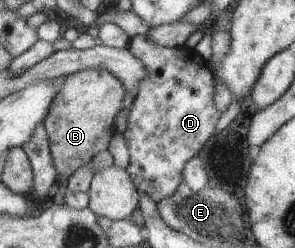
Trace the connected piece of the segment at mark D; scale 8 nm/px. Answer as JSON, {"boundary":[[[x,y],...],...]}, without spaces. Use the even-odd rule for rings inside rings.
{"boundary":[[[145,34],[130,37],[127,48],[145,67],[147,75],[137,85],[137,93],[127,115],[125,131],[122,133],[129,152],[129,164],[125,167],[125,173],[129,175],[131,183],[140,195],[147,195],[149,199],[153,199],[153,203],[159,203],[161,199],[173,195],[177,185],[183,182],[181,171],[185,162],[199,154],[203,143],[213,137],[215,125],[222,112],[214,104],[216,91],[213,89],[215,81],[212,71],[193,48],[156,46]]]}

